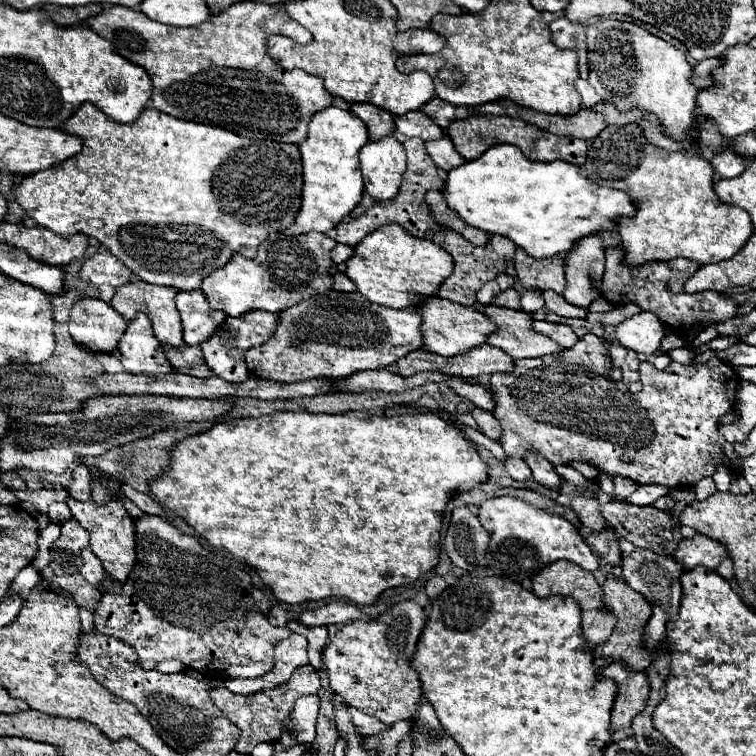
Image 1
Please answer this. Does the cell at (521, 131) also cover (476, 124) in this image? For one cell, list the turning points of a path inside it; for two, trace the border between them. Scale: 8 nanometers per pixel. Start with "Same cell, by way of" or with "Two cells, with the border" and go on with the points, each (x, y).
Same cell, by way of (482, 126), (477, 121)

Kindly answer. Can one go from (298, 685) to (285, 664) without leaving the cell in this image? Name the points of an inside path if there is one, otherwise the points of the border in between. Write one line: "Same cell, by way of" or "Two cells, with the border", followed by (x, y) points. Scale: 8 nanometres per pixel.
Two cells, with the border (222, 685), (238, 695), (253, 695), (254, 693), (266, 692), (268, 689), (274, 689), (274, 687), (289, 681), (298, 667), (309, 664)

